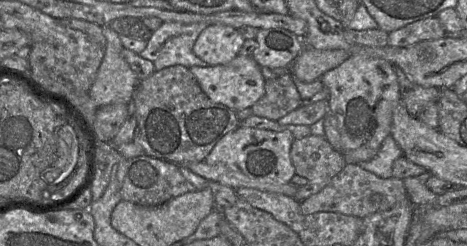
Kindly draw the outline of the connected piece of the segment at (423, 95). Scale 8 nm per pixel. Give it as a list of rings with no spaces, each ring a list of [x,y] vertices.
[[[395,67],[395,72],[399,83],[401,102],[411,116],[416,117],[426,105],[437,102],[441,89],[424,87],[412,82],[399,67]]]

